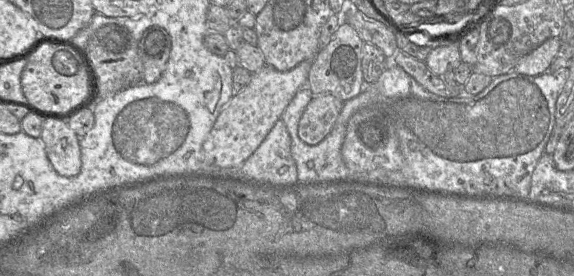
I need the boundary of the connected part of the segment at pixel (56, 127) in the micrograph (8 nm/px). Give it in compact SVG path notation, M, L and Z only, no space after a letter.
M43 119L40 140L54 170L61 176L74 177L81 171L80 138L66 122Z

